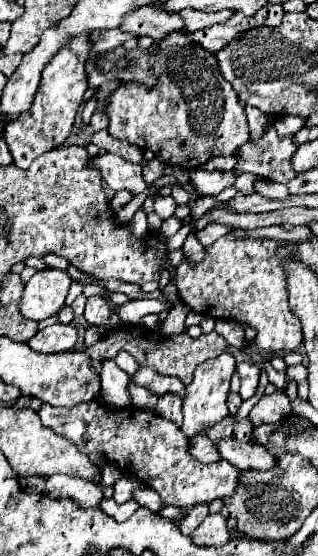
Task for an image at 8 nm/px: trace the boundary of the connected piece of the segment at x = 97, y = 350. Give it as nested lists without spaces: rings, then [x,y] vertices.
[[[119,325],[115,329],[109,329],[105,331],[105,335],[93,343],[91,347],[83,345],[81,351],[85,351],[89,355],[89,361],[91,361],[91,369],[99,375],[101,373],[101,365],[105,359],[113,359],[119,351],[129,351],[131,355],[135,355],[137,363],[143,365],[143,367],[151,367],[155,371],[159,371],[161,375],[175,375],[179,377],[185,385],[191,383],[193,379],[193,371],[199,363],[203,363],[205,359],[211,359],[211,357],[217,357],[221,355],[221,351],[227,349],[227,343],[225,339],[219,335],[219,333],[209,333],[209,335],[201,335],[197,339],[189,337],[187,333],[181,333],[181,335],[175,335],[175,337],[167,337],[159,331],[147,331],[139,325]]]

